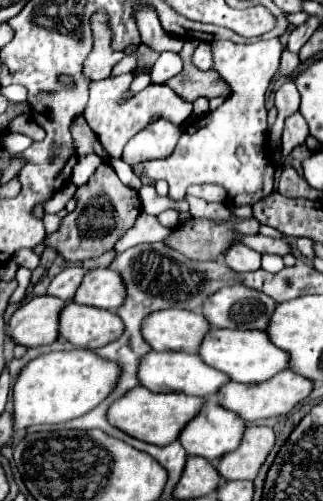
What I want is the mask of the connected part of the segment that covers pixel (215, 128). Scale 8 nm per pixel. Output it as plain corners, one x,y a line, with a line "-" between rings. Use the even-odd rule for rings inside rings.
275,37
275,39
245,43
245,45
237,45
233,41
213,41
211,49
213,49
213,59
215,59
215,69
231,85
233,95
221,107
217,107
215,111
209,111
205,117
193,119
185,127
175,151
167,159
145,161
145,163
133,167
133,171
139,177
149,177
153,181
159,181
159,179
167,181
169,183
169,197
173,201
185,199
185,191
187,191
189,185
205,181
205,183
219,183
221,187
225,187
227,199
235,207
255,205
259,199
265,199
275,189
275,165
273,165
271,157
267,155
265,93
269,89
269,83
271,83
275,71
279,69
279,59
281,59
281,53
283,53
285,47

